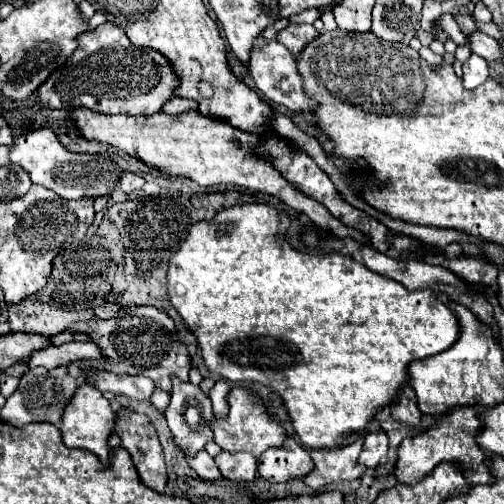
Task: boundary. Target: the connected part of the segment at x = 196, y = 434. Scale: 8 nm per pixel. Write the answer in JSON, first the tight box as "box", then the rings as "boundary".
{"box":[165,377,213,459],"boundary":[[[177,377],[173,379],[171,403],[169,403],[169,409],[165,413],[165,419],[167,419],[169,429],[173,433],[173,443],[181,449],[185,459],[195,457],[199,451],[205,449],[207,441],[213,441],[213,433],[211,433],[211,421],[213,421],[211,399],[199,387],[191,385],[191,383],[183,383]]]}

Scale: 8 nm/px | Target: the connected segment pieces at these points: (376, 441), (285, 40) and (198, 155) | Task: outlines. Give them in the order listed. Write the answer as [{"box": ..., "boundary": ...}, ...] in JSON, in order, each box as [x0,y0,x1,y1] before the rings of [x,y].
[{"box":[359,429,389,467],"boundary":[[[379,429],[379,431],[367,431],[365,433],[363,451],[359,455],[359,461],[365,467],[375,467],[375,465],[381,463],[381,459],[385,459],[387,447],[389,447],[389,437],[387,437],[387,433],[383,429]]]},{"box":[277,25,319,53],"boundary":[[[289,25],[277,33],[277,39],[281,45],[287,45],[291,53],[299,53],[299,49],[303,49],[303,45],[307,45],[307,41],[317,35],[319,33],[313,25]]]},{"box":[71,109,367,243],"boundary":[[[75,109],[71,113],[73,121],[77,123],[81,135],[89,141],[105,141],[109,145],[115,145],[123,151],[127,151],[133,157],[143,159],[149,167],[155,167],[167,175],[187,175],[201,187],[211,187],[219,183],[231,183],[239,185],[251,191],[261,191],[267,195],[273,195],[293,207],[299,213],[305,213],[317,227],[323,227],[325,231],[337,235],[337,237],[353,237],[359,243],[367,243],[367,237],[359,231],[345,227],[341,221],[337,221],[325,205],[319,201],[303,195],[301,191],[293,189],[285,179],[281,179],[281,173],[273,169],[269,163],[255,157],[253,147],[259,143],[259,137],[245,133],[241,129],[235,129],[227,125],[225,121],[217,121],[213,117],[203,117],[197,111],[181,113],[181,115],[165,115],[165,113],[153,113],[153,115],[99,115],[91,109]]]}]

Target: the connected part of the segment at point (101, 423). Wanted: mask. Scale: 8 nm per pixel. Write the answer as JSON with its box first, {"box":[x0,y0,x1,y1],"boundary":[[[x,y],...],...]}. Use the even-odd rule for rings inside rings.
{"box":[61,385,115,465],"boundary":[[[81,385],[77,397],[67,407],[67,413],[63,413],[63,423],[61,423],[63,443],[67,443],[69,447],[89,449],[91,453],[99,457],[103,465],[107,465],[109,463],[109,437],[113,433],[115,433],[115,411],[111,403],[93,385]]]}

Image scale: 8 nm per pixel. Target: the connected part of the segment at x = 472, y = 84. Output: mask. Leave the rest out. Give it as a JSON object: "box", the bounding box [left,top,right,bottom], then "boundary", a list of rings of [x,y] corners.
{"box":[463,55,489,89],"boundary":[[[471,55],[465,63],[463,63],[463,87],[465,89],[477,89],[481,83],[485,83],[489,79],[489,67],[487,61],[479,55]]]}

